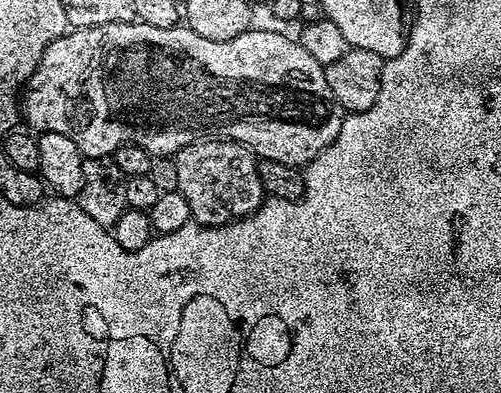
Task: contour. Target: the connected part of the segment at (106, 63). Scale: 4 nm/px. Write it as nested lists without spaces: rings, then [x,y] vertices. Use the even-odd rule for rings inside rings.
[[[136,19],[127,23],[103,23],[99,27],[87,27],[86,29],[73,29],[66,32],[65,36],[55,39],[43,51],[35,71],[29,77],[29,84],[25,86],[19,97],[19,113],[30,130],[38,134],[58,133],[67,135],[75,147],[79,147],[84,158],[112,158],[113,152],[121,145],[138,145],[153,154],[154,158],[172,158],[180,149],[192,145],[208,129],[218,129],[220,136],[242,143],[248,143],[255,147],[256,152],[261,155],[267,154],[268,160],[278,161],[284,165],[304,167],[312,163],[339,135],[339,127],[343,120],[342,110],[331,95],[331,87],[327,87],[325,78],[325,66],[319,64],[307,51],[303,51],[300,40],[284,37],[284,32],[266,29],[264,27],[250,27],[243,35],[235,35],[235,39],[227,39],[223,43],[215,43],[209,39],[203,39],[195,35],[184,24],[178,23],[175,27],[164,29],[163,27],[147,27]],[[265,129],[273,129],[273,137],[277,142],[273,145],[270,153],[265,153],[269,145],[261,141]]]

